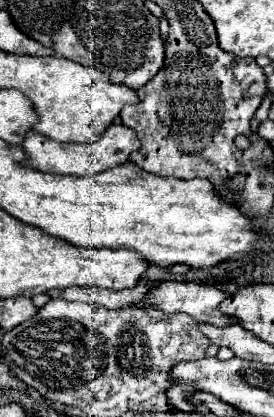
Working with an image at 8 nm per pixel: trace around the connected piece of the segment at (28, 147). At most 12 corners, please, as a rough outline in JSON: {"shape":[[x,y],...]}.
{"shape":[[110,124],[90,144],[24,136],[26,166],[98,174],[128,162],[136,132]]}

